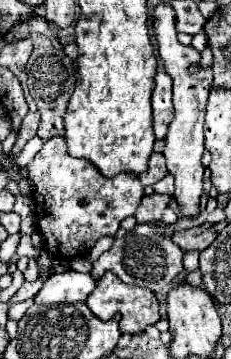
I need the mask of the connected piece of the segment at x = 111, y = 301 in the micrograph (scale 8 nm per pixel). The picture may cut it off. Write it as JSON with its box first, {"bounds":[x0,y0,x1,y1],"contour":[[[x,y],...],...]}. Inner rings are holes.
{"bounds":[86,272,160,334],"contour":[[[108,272],[104,274],[98,282],[96,282],[96,290],[92,292],[92,296],[88,296],[86,300],[88,308],[100,318],[100,320],[108,320],[114,318],[116,314],[120,314],[120,332],[122,334],[140,334],[146,330],[146,326],[156,324],[160,314],[158,314],[158,300],[154,296],[154,292],[144,290],[140,286],[130,286],[120,282],[120,278],[116,278],[116,274]]]}

